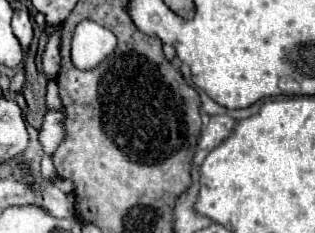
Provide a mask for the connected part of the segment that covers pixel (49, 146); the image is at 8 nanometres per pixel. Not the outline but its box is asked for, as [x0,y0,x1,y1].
[40,112,64,154]

